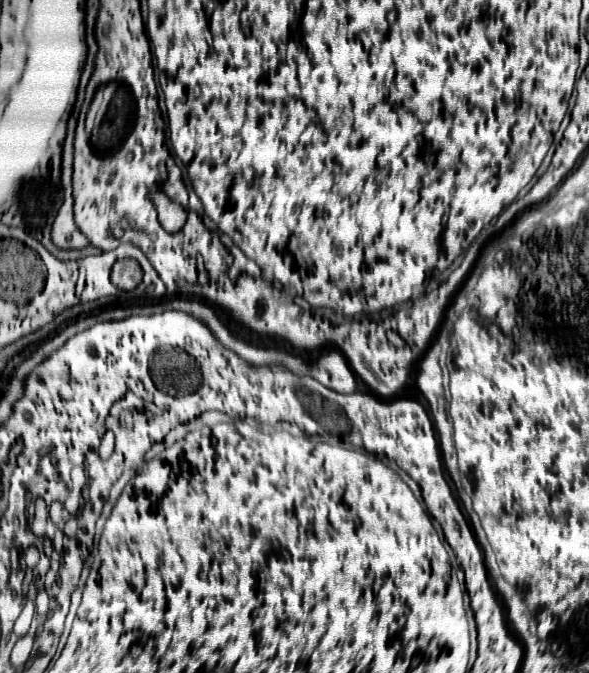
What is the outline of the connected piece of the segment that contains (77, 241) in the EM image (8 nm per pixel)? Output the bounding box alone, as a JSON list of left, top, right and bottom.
[53,197,89,249]

